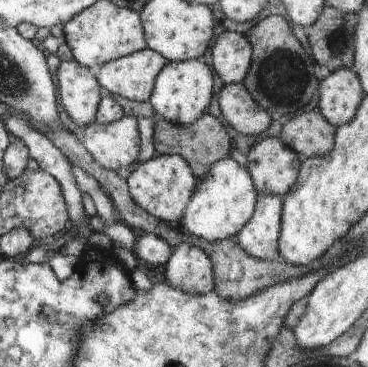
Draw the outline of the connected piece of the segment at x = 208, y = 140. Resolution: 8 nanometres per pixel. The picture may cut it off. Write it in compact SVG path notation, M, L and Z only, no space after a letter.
M203 113L193 124L184 126L157 117L153 121L154 147L157 154L178 154L183 157L196 179L203 177L220 160L232 155L230 138L225 127L215 117Z

